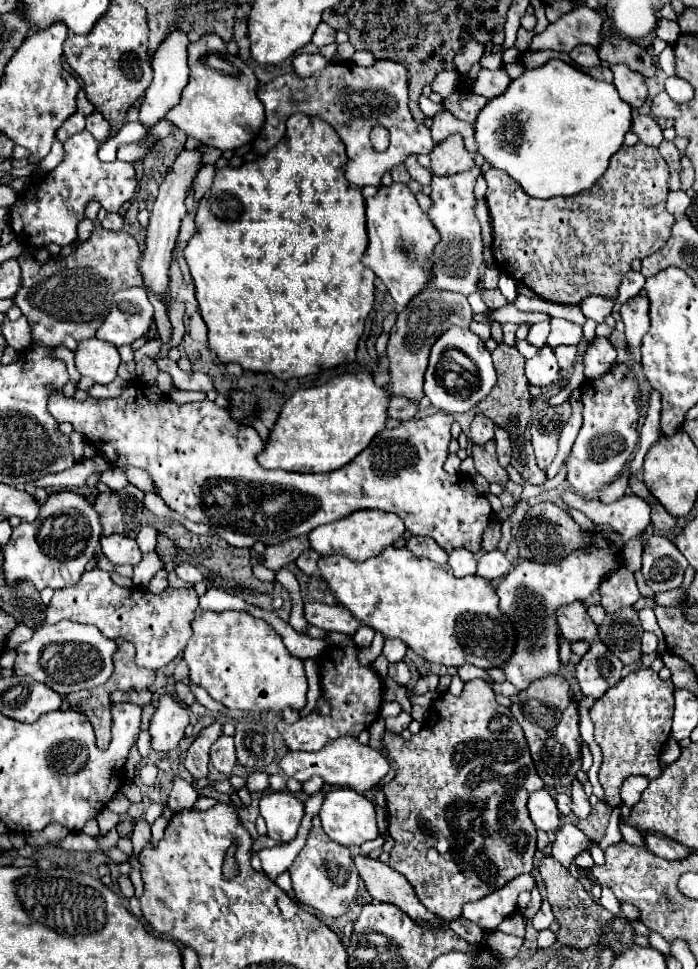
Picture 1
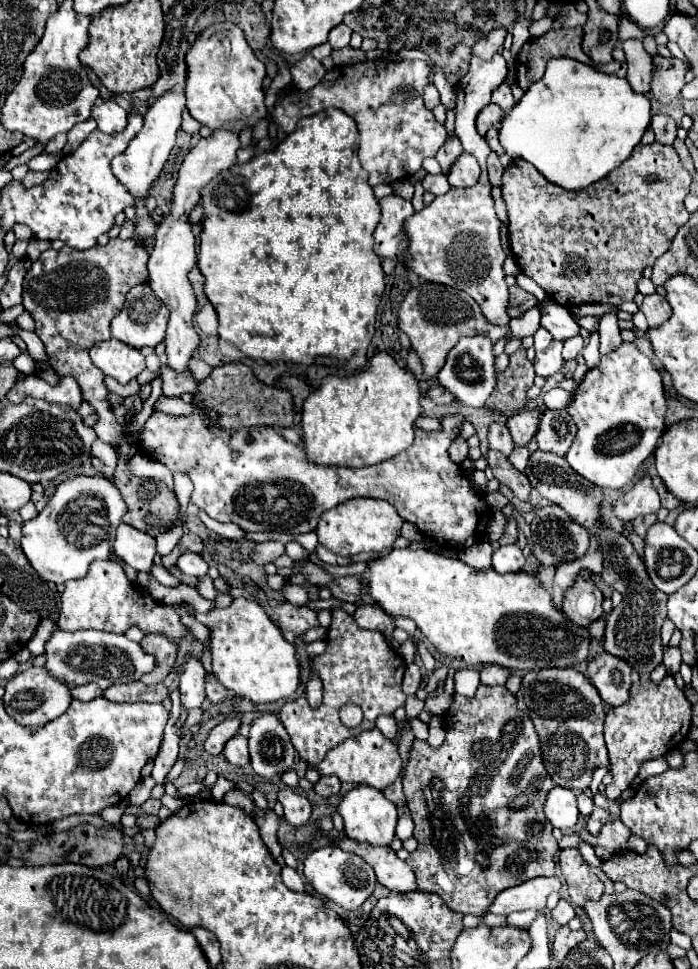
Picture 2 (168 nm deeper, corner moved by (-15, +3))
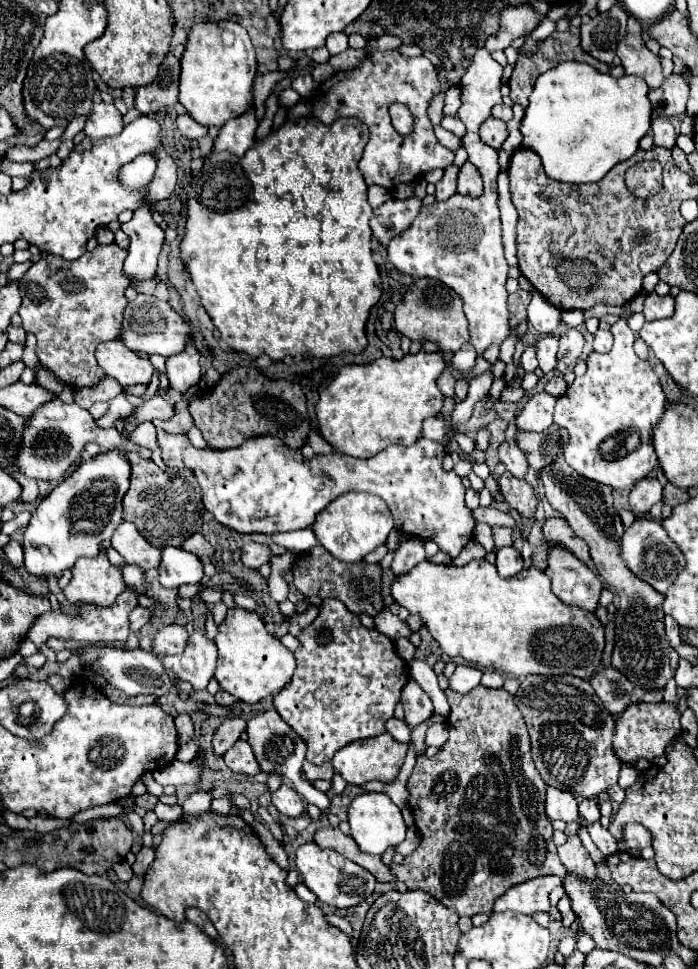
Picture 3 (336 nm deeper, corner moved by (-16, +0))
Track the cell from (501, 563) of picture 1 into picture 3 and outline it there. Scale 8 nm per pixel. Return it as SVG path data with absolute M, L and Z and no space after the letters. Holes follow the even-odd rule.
M502 548L498 550L498 558L496 558L496 568L498 574L502 578L510 578L514 574L518 574L522 570L522 556L516 548Z

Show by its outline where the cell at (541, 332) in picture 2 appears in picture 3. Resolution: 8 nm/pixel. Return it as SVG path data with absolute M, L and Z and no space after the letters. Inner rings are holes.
M526 346L524 354L522 354L520 366L522 366L524 372L534 372L534 370L538 368L538 362L536 362L536 348L534 348L534 346Z

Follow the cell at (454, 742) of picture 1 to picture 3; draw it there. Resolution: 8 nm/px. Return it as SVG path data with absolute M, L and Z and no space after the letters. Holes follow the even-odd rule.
M476 686L468 694L458 694L452 688L446 688L444 694L450 702L450 716L448 716L448 722L446 722L446 728L448 728L450 736L434 758L426 758L426 756L418 758L418 762L412 770L412 776L408 780L410 810L414 814L414 822L416 822L416 828L420 832L420 846L410 856L406 856L406 860L402 864L390 864L390 870L392 870L392 874L396 876L398 882L404 882L410 890L424 890L424 892L432 894L438 902L442 902L446 908L454 910L458 916L474 916L474 914L480 914L480 912L490 914L492 906L494 906L494 900L498 896L502 896L508 888L516 886L520 882L538 878L538 876L546 876L546 874L558 874L560 878L564 878L566 868L564 868L564 864L560 862L560 858L556 854L556 846L552 842L552 824L550 824L550 820L546 818L546 812L544 812L546 782L540 778L538 770L534 768L534 762L532 762L532 756L530 756L528 730L526 730L526 724L522 720L522 714L520 714L518 706L514 704L512 694L508 694L504 688L490 690L490 688L484 688L484 686Z

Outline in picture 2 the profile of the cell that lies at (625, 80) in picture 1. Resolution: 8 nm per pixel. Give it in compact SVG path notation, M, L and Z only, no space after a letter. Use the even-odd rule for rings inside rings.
M629 39L623 43L623 51L627 57L627 81L635 93L649 95L651 93L651 55L643 49L639 39Z

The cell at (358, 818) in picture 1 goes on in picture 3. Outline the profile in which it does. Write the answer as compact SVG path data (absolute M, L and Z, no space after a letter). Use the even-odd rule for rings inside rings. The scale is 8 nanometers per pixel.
M364 792L364 794L356 796L350 804L348 822L350 822L352 838L360 846L362 852L382 856L386 848L398 846L406 838L406 824L400 814L400 808L382 792Z

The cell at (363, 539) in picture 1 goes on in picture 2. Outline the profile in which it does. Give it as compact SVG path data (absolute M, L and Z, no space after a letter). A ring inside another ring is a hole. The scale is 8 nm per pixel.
M351 499L349 503L341 503L339 507L333 507L331 511L323 513L317 525L317 537L323 547L337 555L355 555L361 551L373 551L373 553L385 553L393 547L395 539L401 535L403 527L401 515L391 507L387 501L379 499Z

